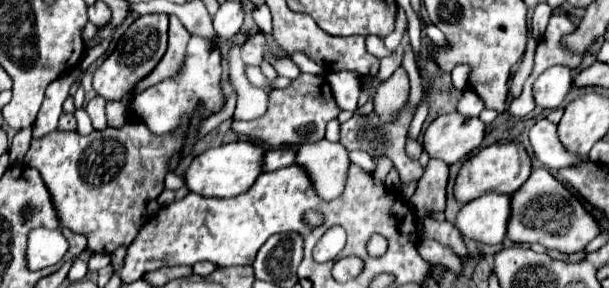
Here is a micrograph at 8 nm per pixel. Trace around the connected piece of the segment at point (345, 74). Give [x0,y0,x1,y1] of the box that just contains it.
[325,71,363,111]

